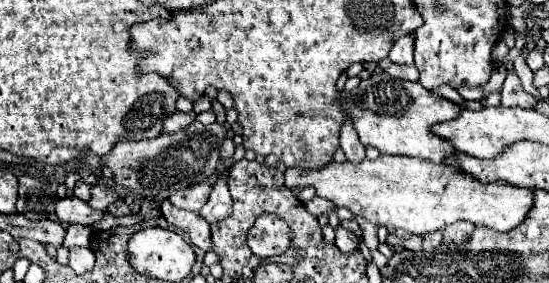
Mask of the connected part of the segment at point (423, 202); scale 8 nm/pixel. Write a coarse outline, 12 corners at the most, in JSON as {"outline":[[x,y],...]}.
{"outline":[[383,154],[289,168],[377,226],[419,236],[459,220],[511,232],[531,188]]}

